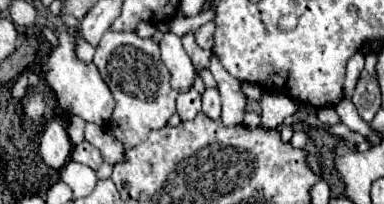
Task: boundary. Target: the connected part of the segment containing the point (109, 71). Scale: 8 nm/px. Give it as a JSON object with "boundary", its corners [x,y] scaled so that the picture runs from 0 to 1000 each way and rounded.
{"boundary":[[[276,147],[250,225],[245,314],[302,490],[281,637],[307,696],[323,706],[323,735],[370,706],[391,637],[432,618],[438,578],[458,549],[464,441],[443,422],[443,343],[422,314],[406,206],[375,196],[349,157]]]}

